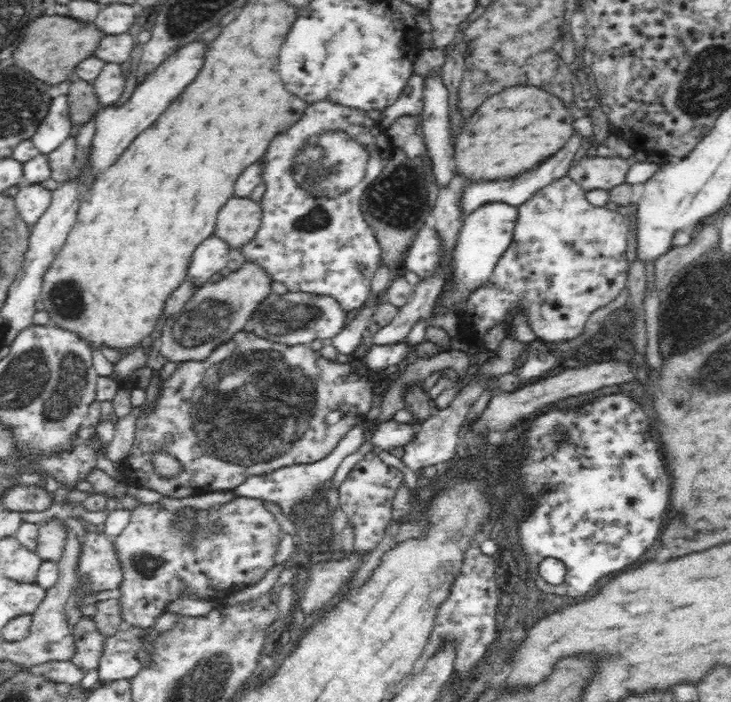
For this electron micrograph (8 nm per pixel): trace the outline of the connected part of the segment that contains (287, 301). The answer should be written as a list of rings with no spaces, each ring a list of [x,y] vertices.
[[[290,292],[270,293],[270,296],[256,308],[248,329],[260,337],[288,345],[309,345],[316,339],[330,339],[348,322],[348,311],[342,309],[340,301],[326,293]]]

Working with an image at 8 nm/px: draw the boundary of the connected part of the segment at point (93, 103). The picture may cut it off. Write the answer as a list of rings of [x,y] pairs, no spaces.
[[[80,78],[72,81],[67,98],[70,100],[70,119],[74,126],[86,124],[100,112],[101,105],[91,81]]]

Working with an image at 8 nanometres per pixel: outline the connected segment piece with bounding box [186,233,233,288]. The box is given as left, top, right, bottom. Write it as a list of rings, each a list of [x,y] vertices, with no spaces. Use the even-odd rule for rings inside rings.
[[[212,233],[202,239],[193,253],[186,279],[196,283],[198,288],[208,284],[214,274],[227,267],[230,250],[233,248],[220,235]]]

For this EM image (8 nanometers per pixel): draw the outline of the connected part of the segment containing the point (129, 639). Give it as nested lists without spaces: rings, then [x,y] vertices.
[[[123,622],[118,632],[106,637],[97,668],[101,680],[109,683],[131,679],[142,668],[148,668],[156,654],[158,638],[160,632],[153,625],[142,628]]]

